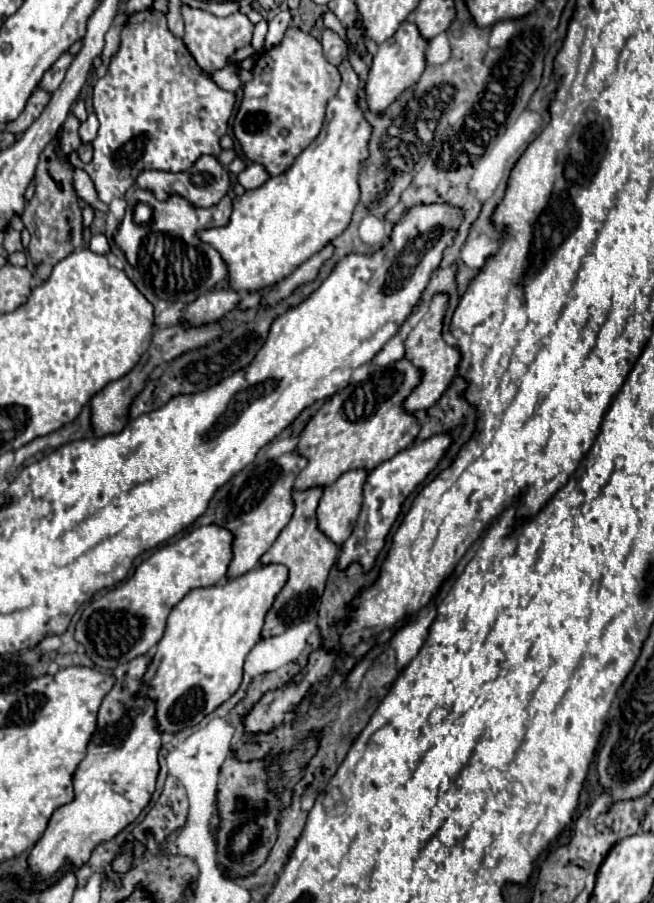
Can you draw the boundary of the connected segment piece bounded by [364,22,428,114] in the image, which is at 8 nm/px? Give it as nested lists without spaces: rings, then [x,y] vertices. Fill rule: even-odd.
[[[404,22],[398,32],[388,38],[384,44],[378,46],[378,52],[372,58],[370,70],[368,70],[368,78],[366,78],[366,86],[364,86],[364,94],[366,94],[366,104],[374,114],[384,114],[386,108],[398,100],[398,96],[410,88],[412,84],[416,84],[426,68],[426,58],[424,58],[424,48],[426,48],[426,40],[420,38],[420,32],[416,30],[414,22]]]

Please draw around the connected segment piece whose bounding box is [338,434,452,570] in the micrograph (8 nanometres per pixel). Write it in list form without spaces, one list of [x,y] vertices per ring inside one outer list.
[[[436,434],[424,442],[412,444],[410,448],[398,452],[392,460],[382,462],[378,468],[368,472],[368,478],[362,486],[362,510],[356,520],[356,526],[350,534],[350,538],[342,544],[340,556],[338,556],[338,568],[344,570],[350,562],[360,562],[364,570],[370,570],[374,566],[376,556],[384,548],[386,536],[396,522],[396,516],[400,514],[402,502],[406,496],[436,468],[436,464],[442,460],[444,450],[450,446],[450,436],[448,434]]]

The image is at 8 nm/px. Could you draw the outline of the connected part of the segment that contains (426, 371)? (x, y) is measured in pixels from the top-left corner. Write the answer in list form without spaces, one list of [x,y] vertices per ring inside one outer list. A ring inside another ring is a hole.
[[[436,294],[430,300],[428,312],[422,316],[418,326],[408,334],[408,338],[404,342],[404,346],[406,346],[404,358],[408,358],[416,368],[422,370],[420,384],[410,392],[410,396],[402,404],[402,408],[408,414],[414,414],[418,410],[434,406],[438,402],[438,398],[442,396],[442,392],[452,382],[452,378],[456,376],[456,370],[458,370],[458,364],[460,364],[460,352],[454,346],[448,346],[442,340],[442,318],[444,318],[444,312],[446,312],[446,304],[448,304],[448,298],[444,294]]]

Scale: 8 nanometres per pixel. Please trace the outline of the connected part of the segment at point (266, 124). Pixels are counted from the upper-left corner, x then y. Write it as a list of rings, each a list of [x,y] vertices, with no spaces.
[[[288,28],[284,40],[256,60],[252,74],[254,78],[244,84],[244,98],[236,112],[232,132],[248,160],[262,164],[270,176],[278,176],[288,170],[296,156],[318,136],[324,122],[326,104],[338,92],[340,72],[324,58],[322,44],[316,38],[302,32],[300,28]]]

